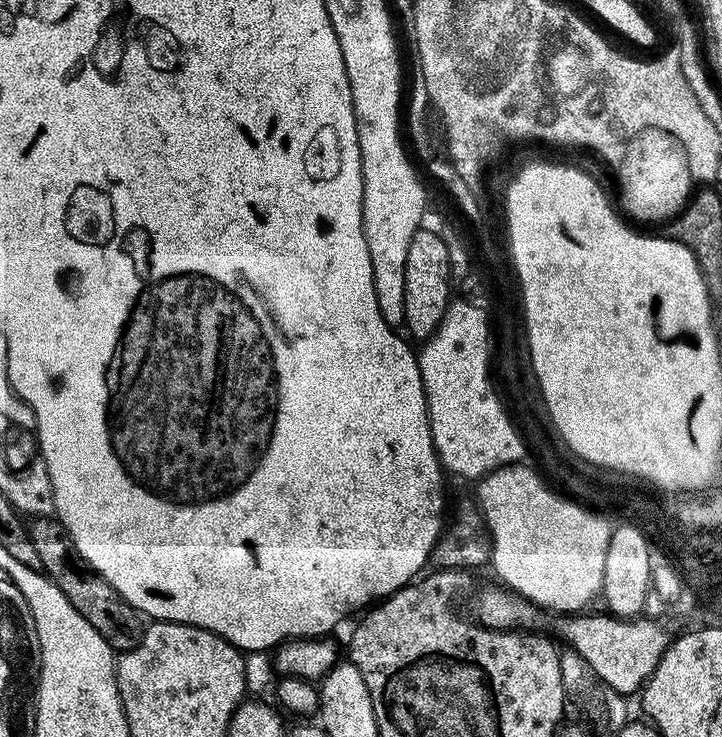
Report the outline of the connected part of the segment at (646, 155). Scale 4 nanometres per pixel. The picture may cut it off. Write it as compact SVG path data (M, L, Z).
M645 128L633 136L624 150L624 160L618 165L618 172L624 204L636 220L671 221L683 213L693 195L694 181L688 150L678 142L678 138L660 128Z

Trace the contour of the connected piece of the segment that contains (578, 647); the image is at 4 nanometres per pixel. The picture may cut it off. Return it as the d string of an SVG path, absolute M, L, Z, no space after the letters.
M560 614L555 617L552 628L555 635L572 643L571 649L580 655L588 665L588 671L593 677L601 680L605 689L619 692L621 696L631 697L631 692L639 693L654 674L658 662L664 656L664 651L672 643L673 633L668 633L668 628L656 618L621 618L611 614L604 616L586 616L587 614Z

